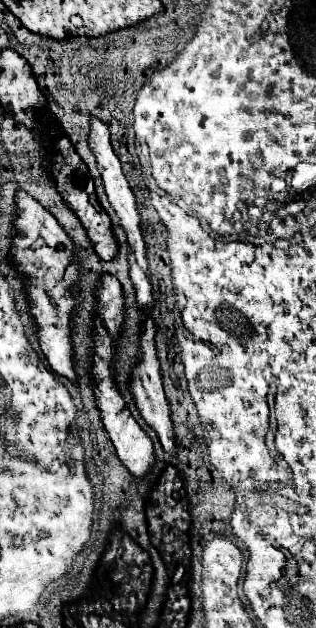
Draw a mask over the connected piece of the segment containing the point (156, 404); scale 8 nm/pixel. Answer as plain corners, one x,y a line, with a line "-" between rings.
144,336
144,342
142,342
142,362
134,368
130,390
134,394
134,400
136,400
136,406
138,406
140,414
142,414
142,418
156,430
162,448
168,454
176,454
178,452
178,440
176,440
176,434
174,434
174,422
170,418
170,402
168,402
168,398
164,394
164,386
162,386
160,360
158,360
158,354
156,354
154,336

